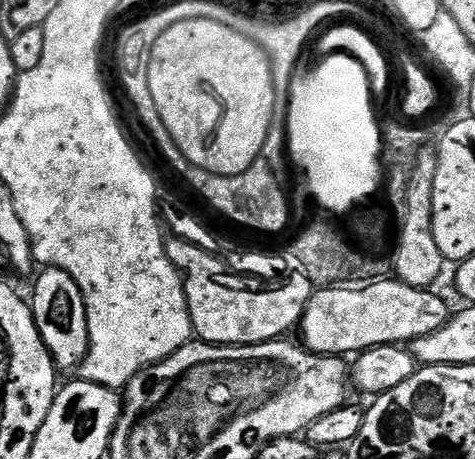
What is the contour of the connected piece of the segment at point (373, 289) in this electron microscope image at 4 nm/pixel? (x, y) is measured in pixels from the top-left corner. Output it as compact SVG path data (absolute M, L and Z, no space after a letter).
M395 278L375 280L363 286L324 286L313 291L298 325L298 332L304 335L303 347L320 356L348 358L351 352L359 354L387 344L411 345L413 340L434 334L450 319L448 304L436 290L415 288Z

